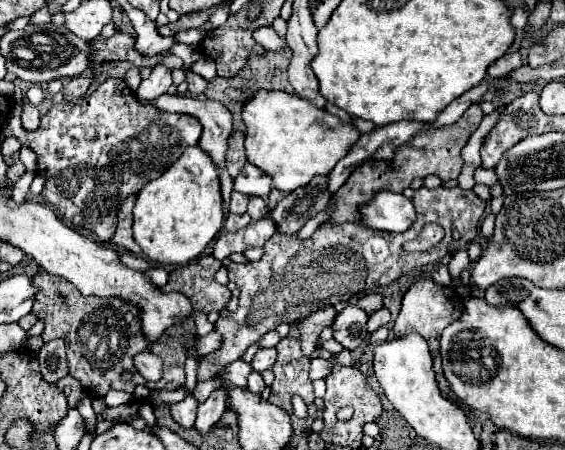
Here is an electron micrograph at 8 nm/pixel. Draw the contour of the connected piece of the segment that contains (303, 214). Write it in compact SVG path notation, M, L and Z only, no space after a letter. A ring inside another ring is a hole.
M329 175L313 177L307 187L291 191L271 209L271 219L277 223L277 233L295 235L311 217L329 205L331 195L327 189L327 179Z

